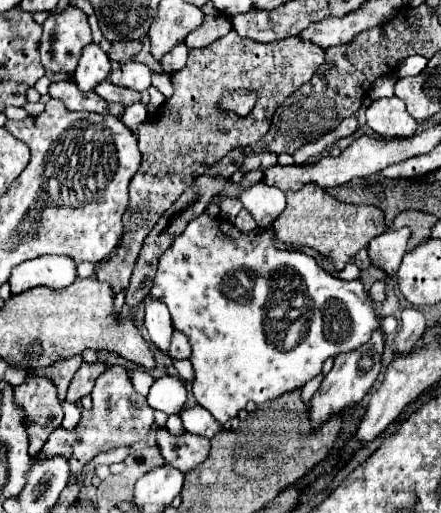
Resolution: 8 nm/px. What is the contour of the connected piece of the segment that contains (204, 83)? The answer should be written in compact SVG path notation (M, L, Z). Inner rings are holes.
M230 30L206 48L192 48L186 66L171 75L174 94L160 106L156 116L146 118L138 126L142 166L130 182L124 234L114 256L110 256L108 262L98 264L96 278L108 282L114 294L124 290L130 282L142 242L160 216L180 198L196 176L206 172L206 168L222 160L236 146L256 144L268 132L276 108L314 76L324 62L324 56L326 50L322 46L298 36L262 44L252 42L250 38L240 38L236 30ZM218 78L222 78L222 82L218 82ZM234 90L250 90L258 94L256 106L246 118L220 108L222 96Z

